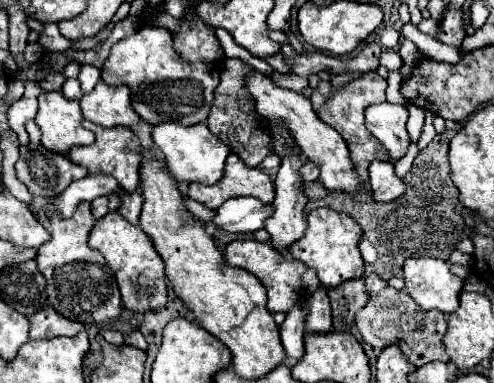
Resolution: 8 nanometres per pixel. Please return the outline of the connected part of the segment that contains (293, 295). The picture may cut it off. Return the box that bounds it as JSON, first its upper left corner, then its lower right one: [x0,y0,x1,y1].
[225,240,307,312]

